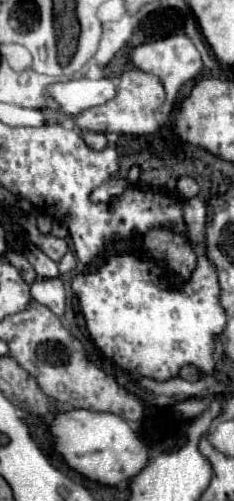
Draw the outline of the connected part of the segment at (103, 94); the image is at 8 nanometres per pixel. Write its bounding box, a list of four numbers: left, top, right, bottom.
[49,77,117,115]

